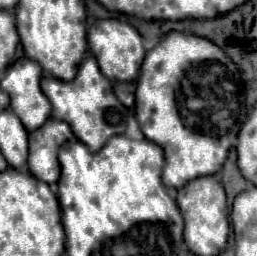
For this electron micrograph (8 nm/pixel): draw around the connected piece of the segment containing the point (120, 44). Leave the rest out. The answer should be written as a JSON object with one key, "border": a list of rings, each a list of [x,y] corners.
{"border":[[[106,18],[106,20],[96,20],[88,28],[88,48],[94,54],[100,70],[104,76],[110,80],[124,80],[132,82],[138,78],[140,64],[144,60],[144,46],[138,30],[126,22],[120,22],[116,18]]]}

